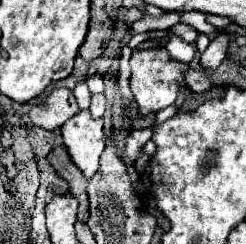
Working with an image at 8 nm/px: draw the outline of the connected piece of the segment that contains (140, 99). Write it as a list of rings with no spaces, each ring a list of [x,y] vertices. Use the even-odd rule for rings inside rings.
[[[149,48],[149,50],[135,50],[131,56],[131,92],[133,98],[139,106],[139,114],[141,116],[149,116],[155,114],[171,104],[175,104],[179,88],[185,90],[185,94],[189,92],[189,86],[185,82],[185,74],[189,70],[189,64],[185,62],[177,62],[169,56],[169,52],[165,48]]]

